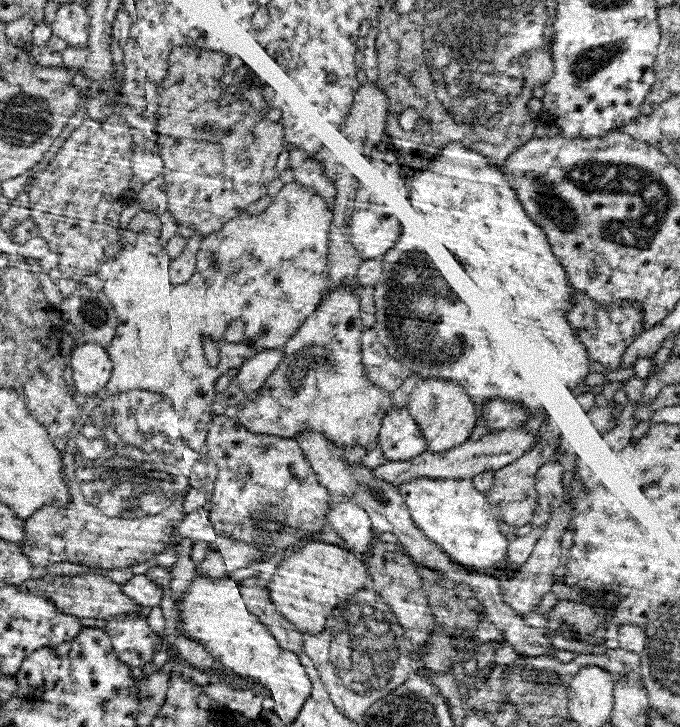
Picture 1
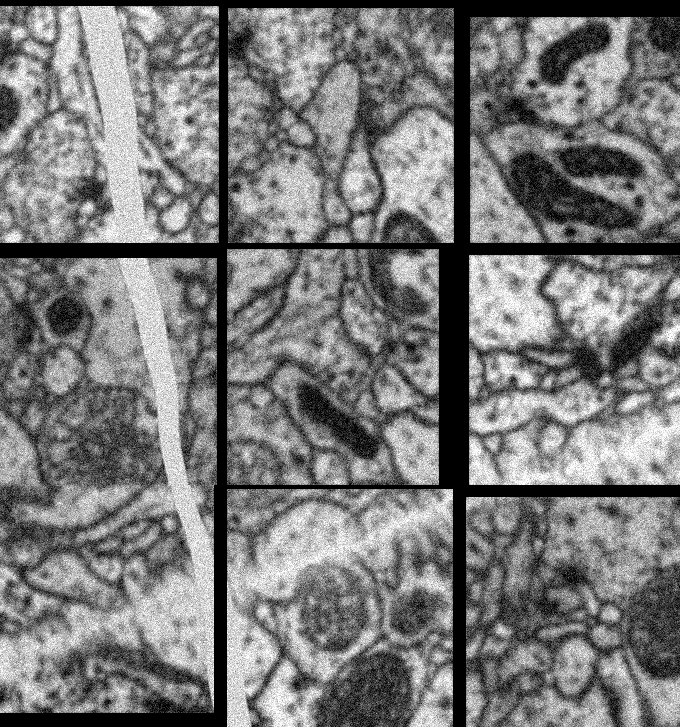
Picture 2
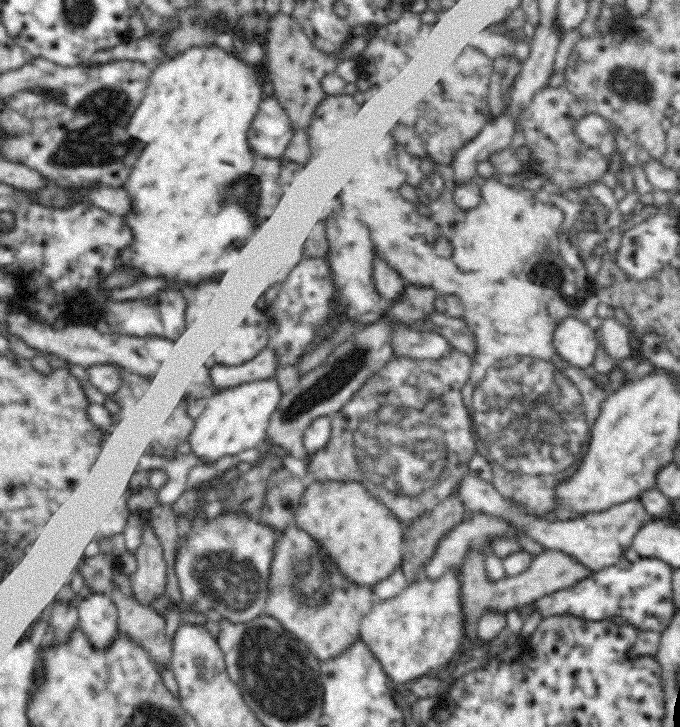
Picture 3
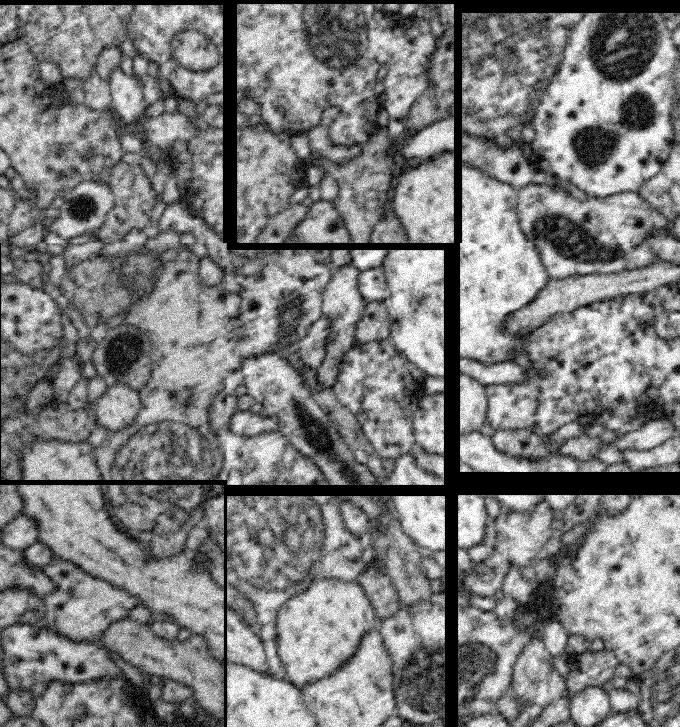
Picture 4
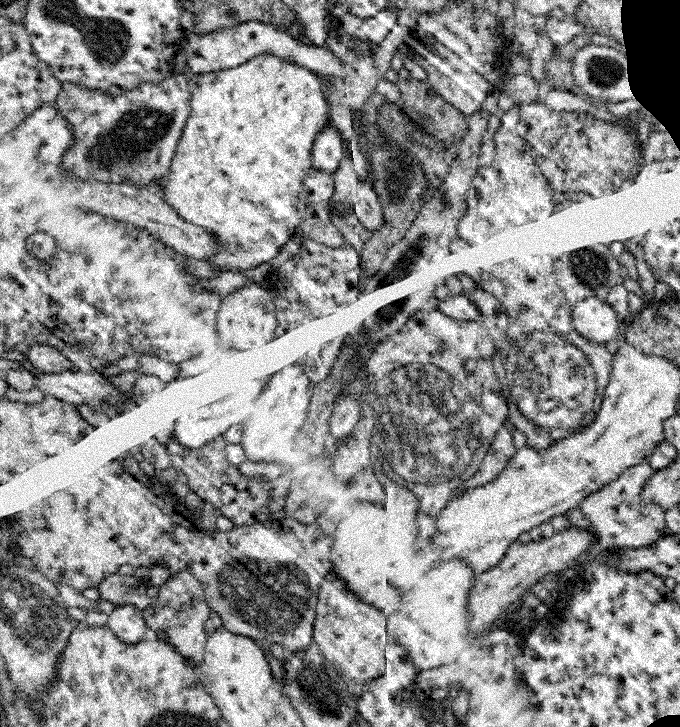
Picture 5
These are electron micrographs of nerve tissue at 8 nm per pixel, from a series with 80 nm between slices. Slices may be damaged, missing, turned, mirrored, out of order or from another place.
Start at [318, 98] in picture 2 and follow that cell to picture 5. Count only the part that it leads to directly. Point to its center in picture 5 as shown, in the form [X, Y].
[352, 79]

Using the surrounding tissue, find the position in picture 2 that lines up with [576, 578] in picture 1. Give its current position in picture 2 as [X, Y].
[556, 553]

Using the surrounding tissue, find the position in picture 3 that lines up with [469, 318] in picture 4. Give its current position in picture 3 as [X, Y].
[208, 227]

